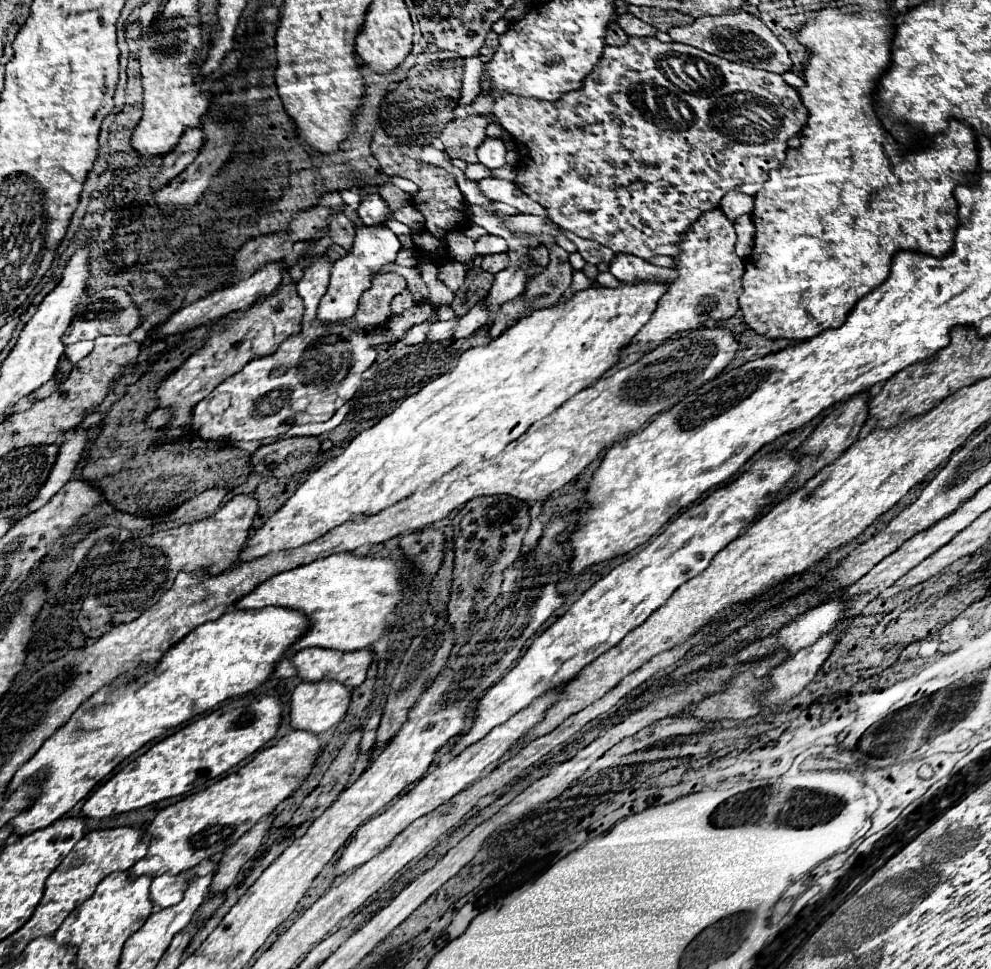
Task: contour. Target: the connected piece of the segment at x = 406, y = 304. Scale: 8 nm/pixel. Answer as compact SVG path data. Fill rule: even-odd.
M405 288L401 294L397 294L395 298L395 304L397 304L397 310L407 310L411 306L415 306L415 300L413 300L413 294L409 288Z

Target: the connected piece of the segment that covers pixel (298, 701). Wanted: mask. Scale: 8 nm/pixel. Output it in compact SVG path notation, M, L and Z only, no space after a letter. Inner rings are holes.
M301 682L291 694L289 724L295 730L321 734L339 724L351 690L339 682Z

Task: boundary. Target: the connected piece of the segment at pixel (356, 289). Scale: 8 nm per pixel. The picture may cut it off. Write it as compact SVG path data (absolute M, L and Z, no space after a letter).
M361 226L361 228L357 228L355 242L353 242L351 250L347 252L347 256L333 262L329 288L327 288L327 292L321 298L319 308L317 308L317 318L323 324L347 322L349 318L353 318L353 312L357 310L357 302L359 302L361 294L371 288L373 276L377 276L383 266L395 262L395 256L401 250L401 244L389 228L381 226Z

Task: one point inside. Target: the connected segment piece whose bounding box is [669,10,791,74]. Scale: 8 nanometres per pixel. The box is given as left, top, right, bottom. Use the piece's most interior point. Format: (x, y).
(738, 36)

